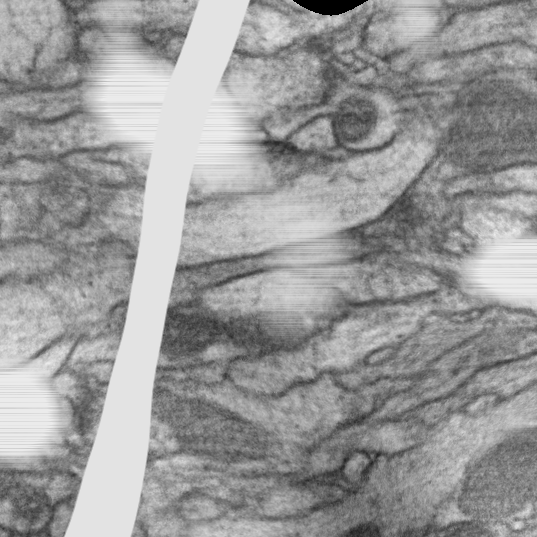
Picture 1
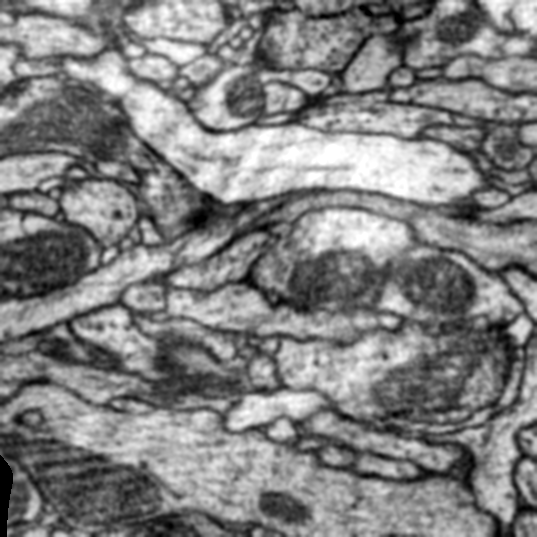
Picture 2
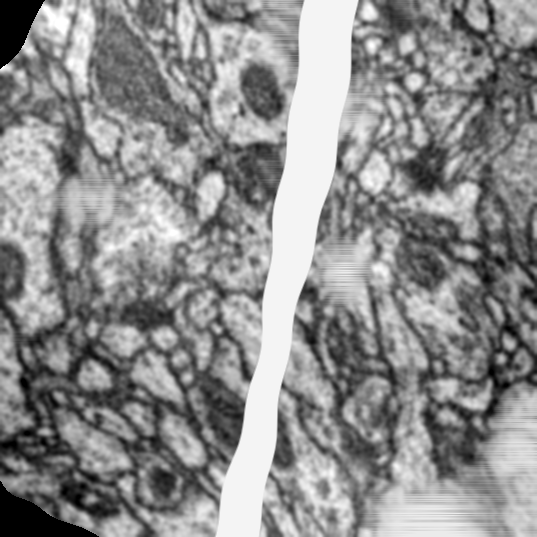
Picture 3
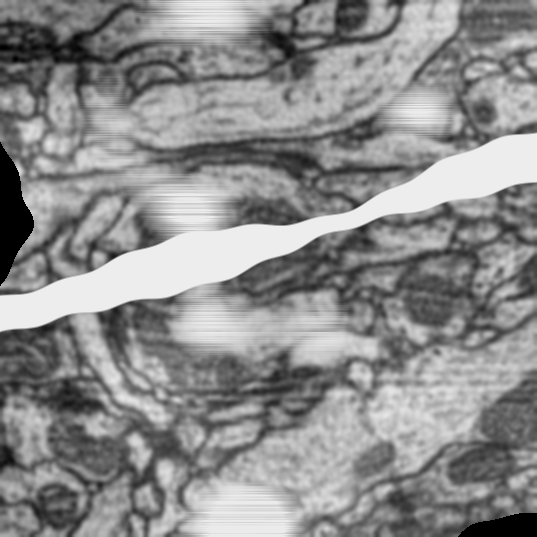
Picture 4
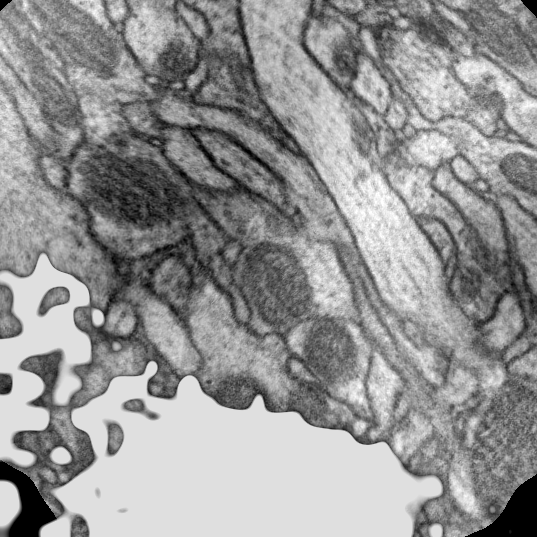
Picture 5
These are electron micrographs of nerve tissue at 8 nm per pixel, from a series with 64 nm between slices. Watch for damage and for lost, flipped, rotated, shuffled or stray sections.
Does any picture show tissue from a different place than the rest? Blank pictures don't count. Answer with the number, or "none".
3

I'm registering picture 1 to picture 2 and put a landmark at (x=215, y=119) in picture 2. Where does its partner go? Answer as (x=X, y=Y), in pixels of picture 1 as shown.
(x=380, y=134)

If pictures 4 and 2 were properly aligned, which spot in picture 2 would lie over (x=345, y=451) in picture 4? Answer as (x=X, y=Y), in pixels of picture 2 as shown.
(x=299, y=492)

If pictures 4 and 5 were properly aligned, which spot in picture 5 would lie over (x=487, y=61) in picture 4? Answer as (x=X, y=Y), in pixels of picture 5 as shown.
(x=196, y=13)

